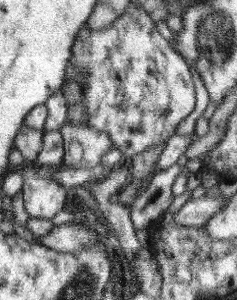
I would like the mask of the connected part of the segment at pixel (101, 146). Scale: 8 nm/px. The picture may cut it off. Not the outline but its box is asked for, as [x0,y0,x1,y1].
[59,120,116,169]

